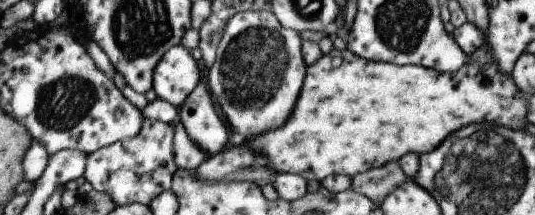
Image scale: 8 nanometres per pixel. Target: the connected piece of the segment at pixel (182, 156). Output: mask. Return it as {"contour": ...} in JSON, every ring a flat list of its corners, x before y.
{"contour":[[175,121,173,125,173,159,177,168,195,169,208,158,204,152,186,133,184,127]]}

